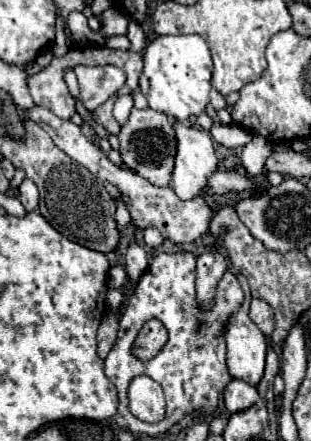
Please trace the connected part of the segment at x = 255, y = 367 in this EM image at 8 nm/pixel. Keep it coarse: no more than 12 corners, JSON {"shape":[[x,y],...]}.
{"shape":[[251,292],[225,328],[231,378],[257,386],[265,369],[265,334],[251,322]]}

